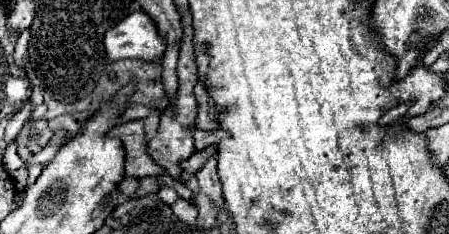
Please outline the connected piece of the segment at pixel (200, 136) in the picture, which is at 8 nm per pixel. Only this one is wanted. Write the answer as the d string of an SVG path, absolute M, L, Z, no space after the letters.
M198 128L193 130L194 144L197 151L202 151L209 146L216 146L220 140L229 136L229 133L223 129L203 131Z

